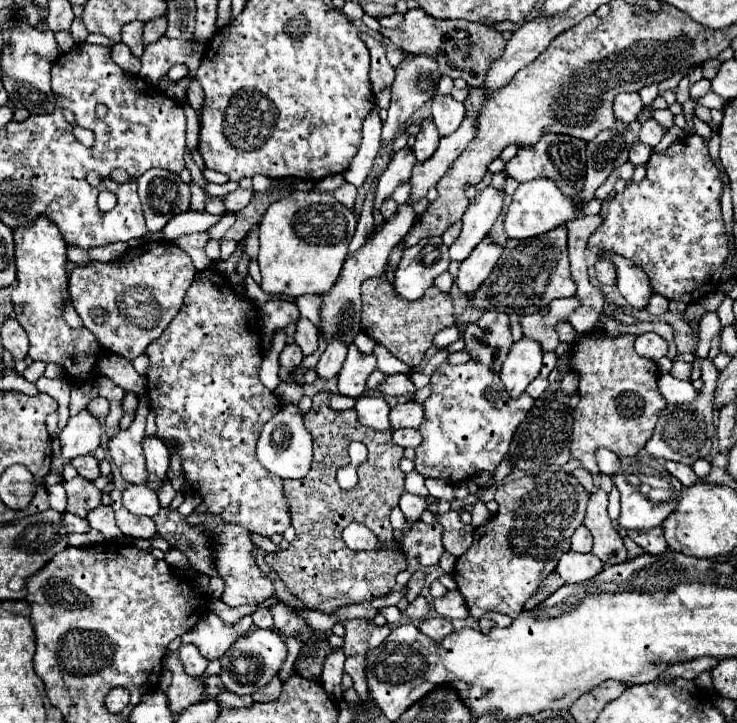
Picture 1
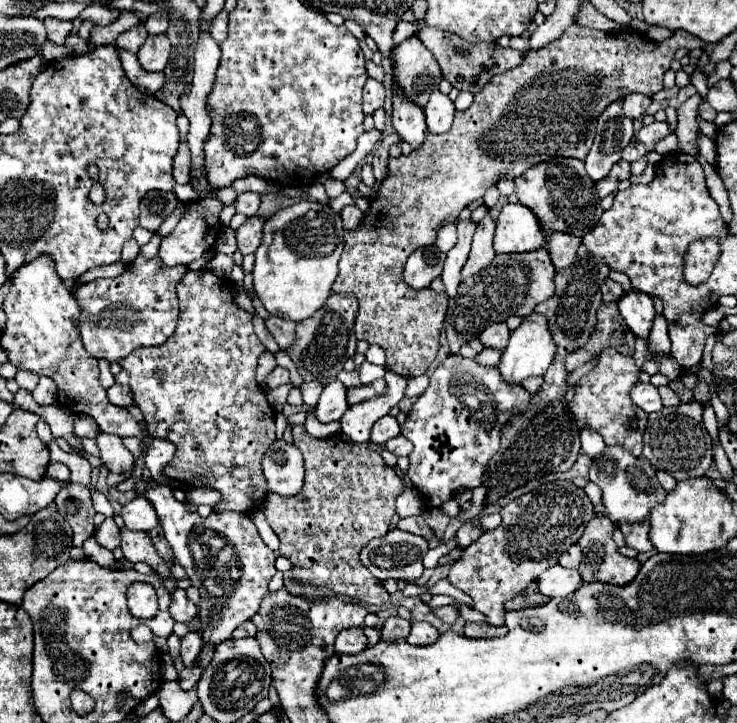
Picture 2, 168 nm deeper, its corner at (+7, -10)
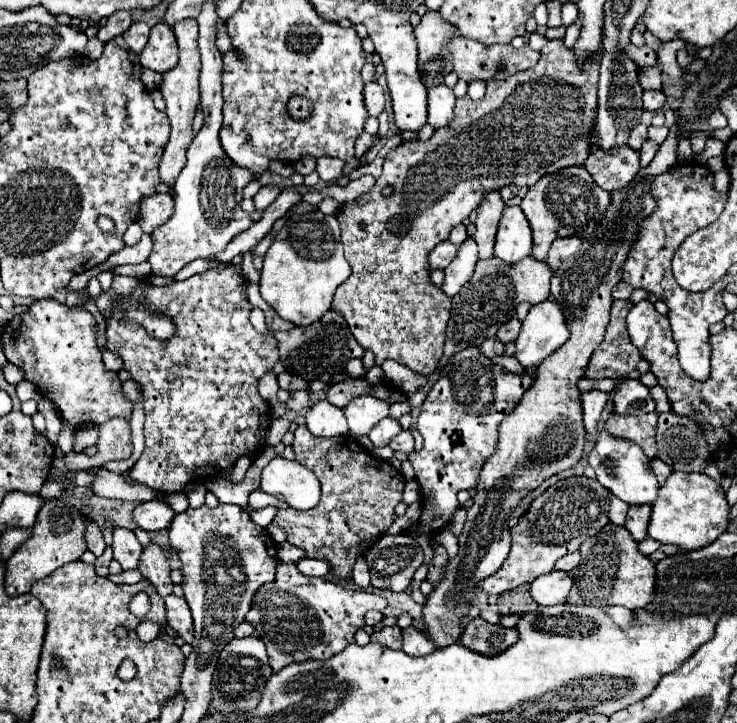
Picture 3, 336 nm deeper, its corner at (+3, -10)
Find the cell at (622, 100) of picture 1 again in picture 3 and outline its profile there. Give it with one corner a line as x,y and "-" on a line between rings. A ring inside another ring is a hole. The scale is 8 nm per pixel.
643,91
643,109
645,111
659,111
665,103
663,91

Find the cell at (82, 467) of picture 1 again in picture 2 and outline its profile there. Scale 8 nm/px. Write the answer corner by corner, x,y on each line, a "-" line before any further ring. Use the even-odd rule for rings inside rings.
51,461
49,467
47,467
47,475
45,475
45,477
59,479
59,481
67,481
67,479
69,479
69,469
67,469
63,463
55,463
55,461

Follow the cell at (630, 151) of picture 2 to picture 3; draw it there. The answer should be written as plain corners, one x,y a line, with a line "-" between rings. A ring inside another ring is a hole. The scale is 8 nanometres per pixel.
639,123
639,125
633,127
633,131
629,133
629,141
627,141
627,145
629,145
631,149
635,149
635,151
641,151
641,147
643,147
645,141
647,141
647,127

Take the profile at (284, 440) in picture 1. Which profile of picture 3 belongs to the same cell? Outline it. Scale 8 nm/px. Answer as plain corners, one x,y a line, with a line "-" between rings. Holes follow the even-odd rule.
275,455
261,473
261,491
285,501
293,509
311,509
319,503
321,487
317,477
299,461

